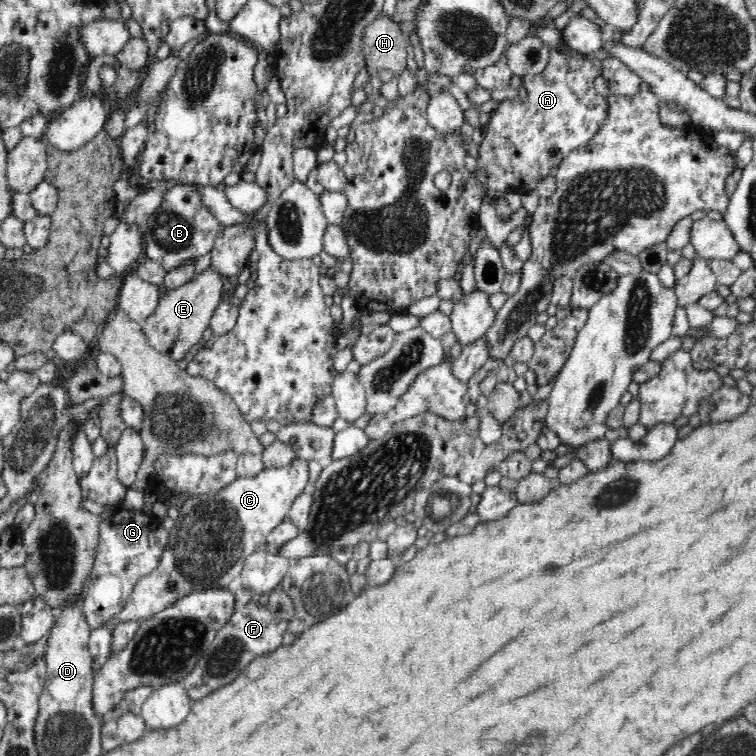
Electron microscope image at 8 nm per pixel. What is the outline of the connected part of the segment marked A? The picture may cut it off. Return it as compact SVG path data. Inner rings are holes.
M561 36L560 44L549 48L548 62L544 70L525 74L516 98L502 101L500 106L491 112L490 122L484 128L484 140L477 148L476 169L471 172L479 186L484 190L514 192L521 195L535 190L540 180L546 176L555 177L560 160L576 148L594 140L606 120L609 110L607 97L598 94L594 88L594 80L598 76L603 76L601 60L588 61L586 56L578 52L578 49L570 47L565 37Z

